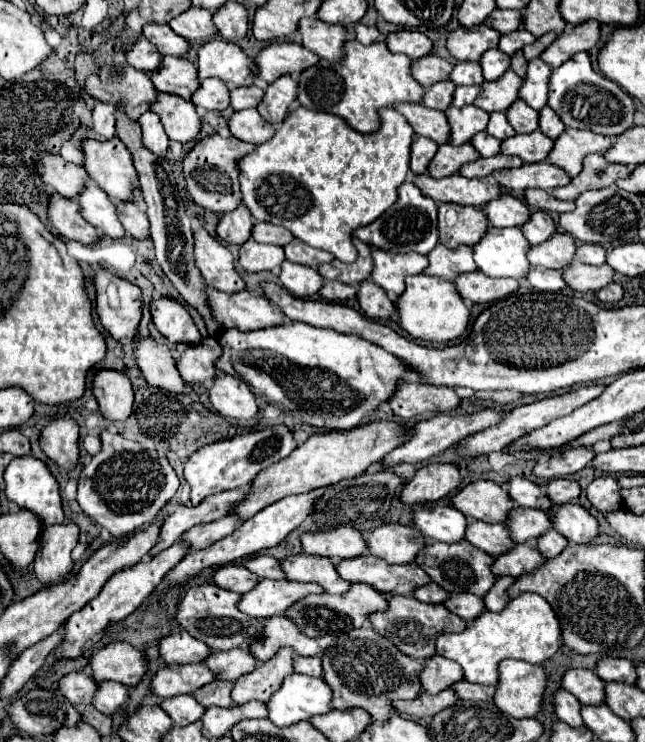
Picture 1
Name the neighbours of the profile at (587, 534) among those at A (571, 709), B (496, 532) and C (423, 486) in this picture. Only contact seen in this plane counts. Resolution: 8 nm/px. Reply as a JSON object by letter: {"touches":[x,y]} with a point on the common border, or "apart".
{"A":"apart","B":"apart","C":"apart"}

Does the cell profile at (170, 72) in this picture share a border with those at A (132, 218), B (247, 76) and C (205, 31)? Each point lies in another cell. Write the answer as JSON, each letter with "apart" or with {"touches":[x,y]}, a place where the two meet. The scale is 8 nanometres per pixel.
{"A":"apart","B":{"touches":[197,72]},"C":"apart"}

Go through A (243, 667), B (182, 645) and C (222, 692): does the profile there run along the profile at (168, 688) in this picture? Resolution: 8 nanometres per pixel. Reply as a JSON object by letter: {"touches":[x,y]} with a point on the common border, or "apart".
{"A":{"touches":[211,669]},"B":{"touches":[185,664]},"C":{"touches":[203,686]}}

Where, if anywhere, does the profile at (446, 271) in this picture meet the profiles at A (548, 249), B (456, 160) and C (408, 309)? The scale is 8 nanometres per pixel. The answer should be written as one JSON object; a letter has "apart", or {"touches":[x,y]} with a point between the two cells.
{"A":"apart","B":"apart","C":{"touches":[438,277]}}

